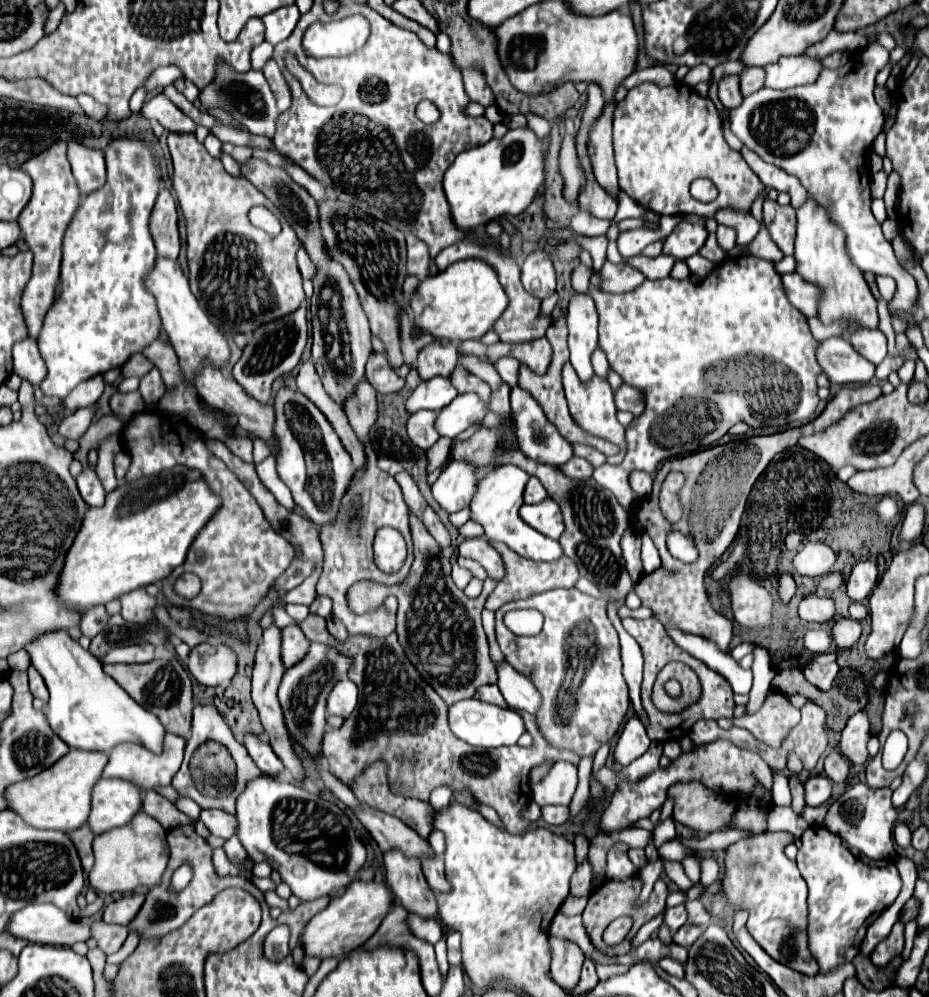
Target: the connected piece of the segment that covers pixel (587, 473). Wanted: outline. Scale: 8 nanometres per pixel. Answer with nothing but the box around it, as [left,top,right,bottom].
[559,458,593,478]

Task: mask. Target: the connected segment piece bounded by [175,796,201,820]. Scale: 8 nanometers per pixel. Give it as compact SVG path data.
M179 798L177 802L175 802L175 806L183 812L183 814L187 814L187 816L191 816L193 820L199 820L199 814L201 814L201 808L191 800L191 798Z

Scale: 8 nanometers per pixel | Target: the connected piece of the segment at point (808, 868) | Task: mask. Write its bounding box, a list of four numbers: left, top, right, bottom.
[797,826,901,974]

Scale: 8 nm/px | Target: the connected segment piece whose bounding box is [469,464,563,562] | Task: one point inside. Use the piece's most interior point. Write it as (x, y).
(497, 501)

